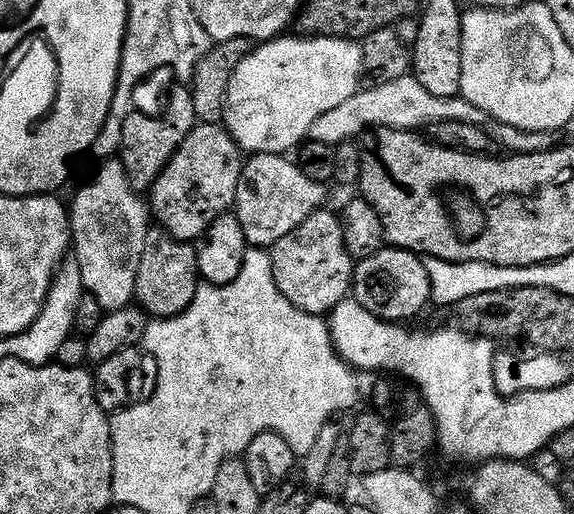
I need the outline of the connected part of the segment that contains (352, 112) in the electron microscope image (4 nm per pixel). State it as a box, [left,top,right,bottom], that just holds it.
[310,74,557,156]

